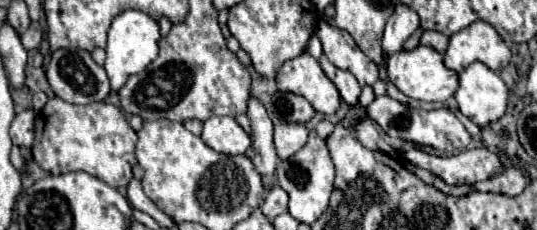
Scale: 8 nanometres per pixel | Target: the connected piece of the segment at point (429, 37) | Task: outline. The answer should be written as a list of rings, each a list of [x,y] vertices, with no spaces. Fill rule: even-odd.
[[[427,30],[427,32],[421,36],[421,44],[433,46],[435,50],[445,52],[447,46],[449,46],[449,36],[447,36],[447,34],[441,34],[441,32],[437,32],[437,30]]]

